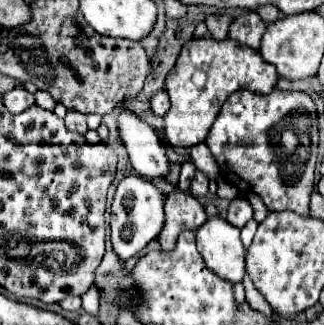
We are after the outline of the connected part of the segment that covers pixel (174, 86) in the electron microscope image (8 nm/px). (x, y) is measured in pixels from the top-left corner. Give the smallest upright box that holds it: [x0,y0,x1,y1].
[165,38,279,148]

